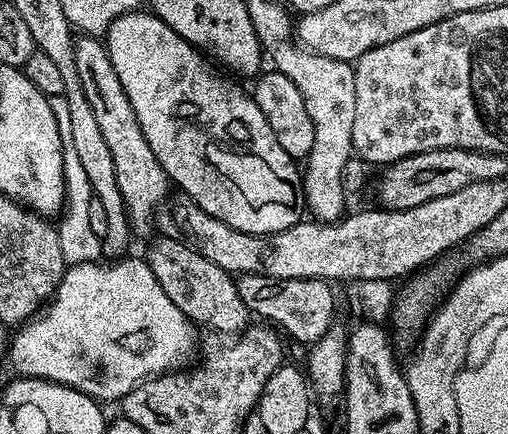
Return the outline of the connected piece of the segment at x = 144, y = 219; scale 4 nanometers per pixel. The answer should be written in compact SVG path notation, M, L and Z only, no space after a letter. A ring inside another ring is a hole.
M84 34L75 41L75 48L74 61L78 66L79 81L95 121L102 130L107 149L114 158L118 190L125 202L131 231L137 237L144 236L148 231L153 231L156 209L165 203L169 195L168 175L166 170L162 170L162 162L154 158L154 150L150 150L150 142L146 142L142 126L138 126L138 114L134 114L134 106L130 106L130 98L126 98L126 90L122 90L122 82L118 82L118 74L114 74L114 62L110 62L107 47L97 37Z

